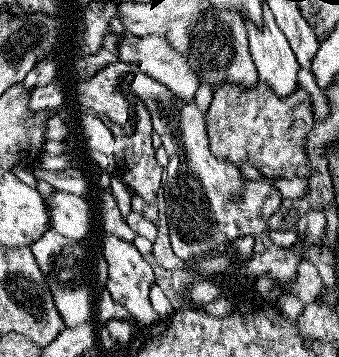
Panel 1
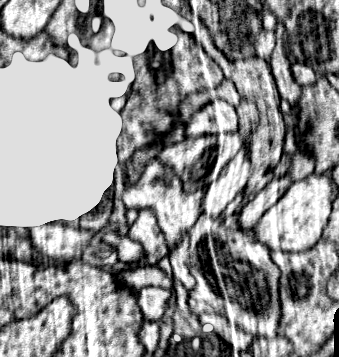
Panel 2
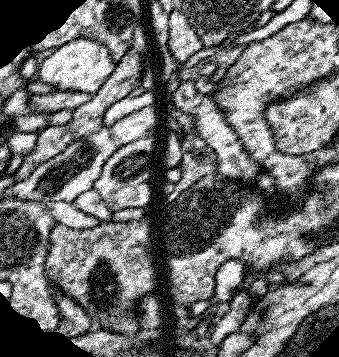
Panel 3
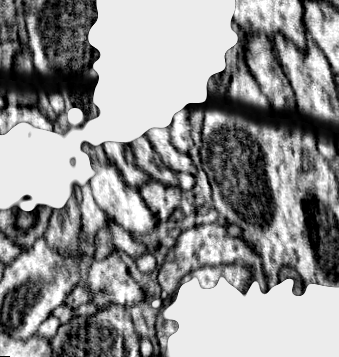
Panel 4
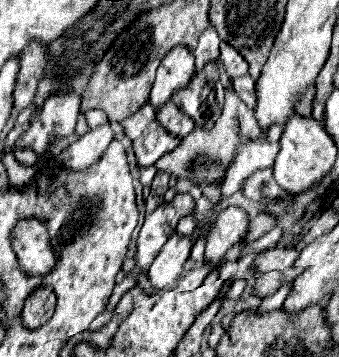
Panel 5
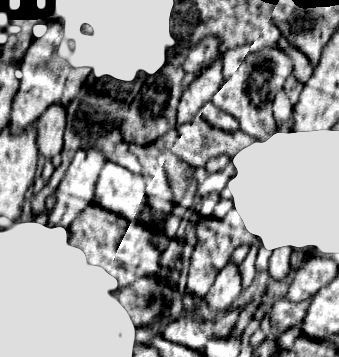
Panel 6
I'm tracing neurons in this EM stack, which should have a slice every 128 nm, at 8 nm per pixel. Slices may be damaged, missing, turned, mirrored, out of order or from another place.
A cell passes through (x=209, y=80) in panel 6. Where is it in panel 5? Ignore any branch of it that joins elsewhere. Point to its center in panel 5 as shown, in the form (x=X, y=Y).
(x=178, y=66)

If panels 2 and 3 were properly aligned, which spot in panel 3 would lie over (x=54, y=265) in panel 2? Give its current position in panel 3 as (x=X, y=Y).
(x=271, y=181)

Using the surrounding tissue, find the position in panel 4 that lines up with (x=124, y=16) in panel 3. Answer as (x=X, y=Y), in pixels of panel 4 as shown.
(x=25, y=237)

